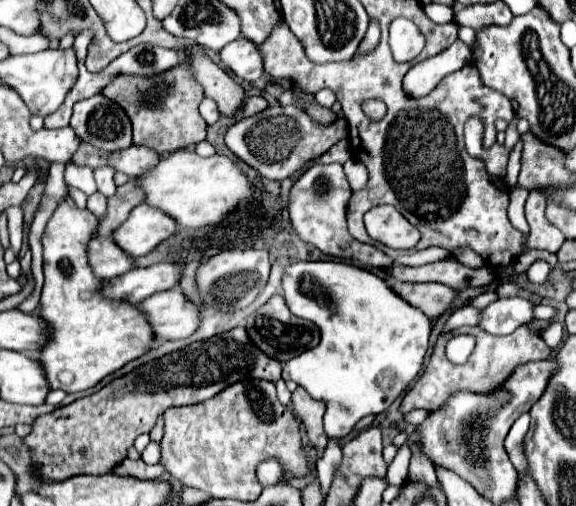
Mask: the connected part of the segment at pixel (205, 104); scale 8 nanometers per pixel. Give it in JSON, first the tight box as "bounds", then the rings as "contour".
{"bounds":[199,98,219,124],"contour":[[[203,98],[203,102],[201,102],[199,110],[201,110],[201,116],[205,118],[205,122],[207,122],[207,124],[215,124],[215,122],[219,120],[217,104],[215,104],[211,98]]]}

